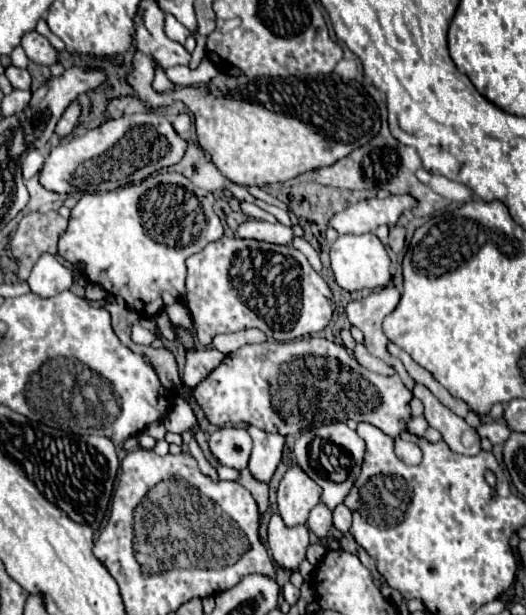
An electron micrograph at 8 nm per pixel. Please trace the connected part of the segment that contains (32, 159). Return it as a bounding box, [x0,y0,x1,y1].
[21,149,45,181]

